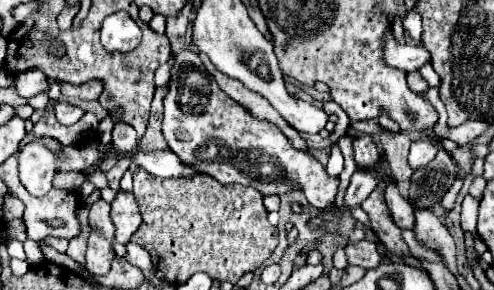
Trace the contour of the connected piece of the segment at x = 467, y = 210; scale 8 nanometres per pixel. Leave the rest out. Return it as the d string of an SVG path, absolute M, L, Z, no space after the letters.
M466 195L462 201L462 231L464 233L476 233L476 221L478 221L478 199Z

